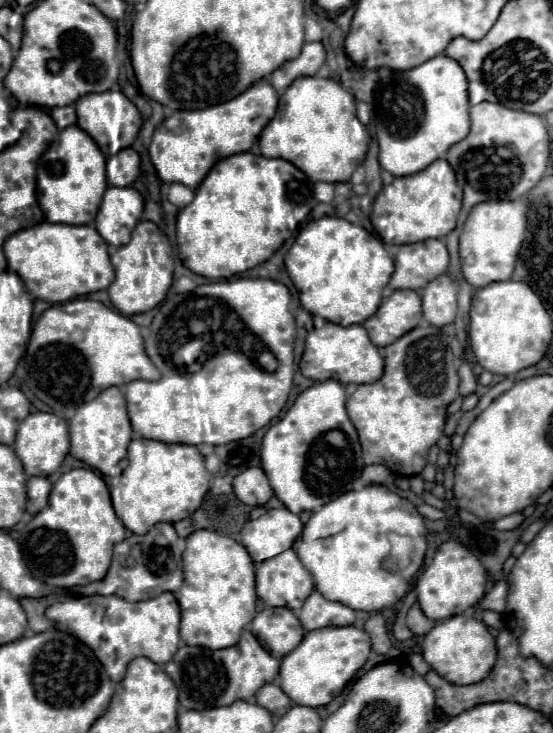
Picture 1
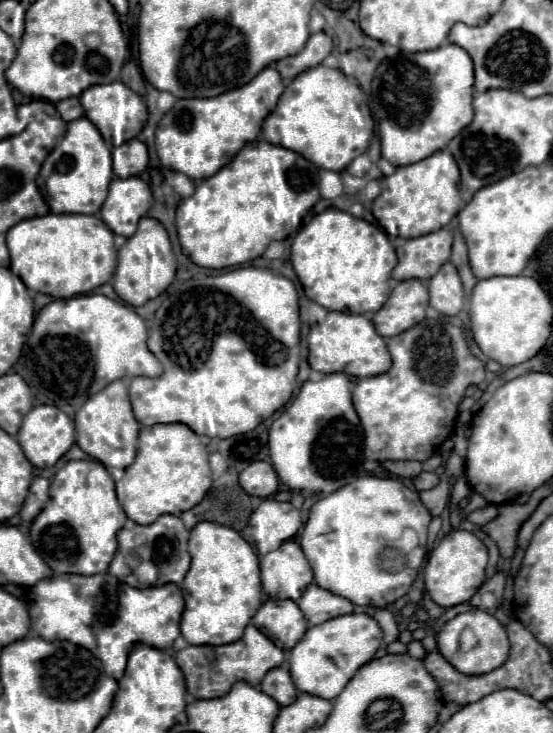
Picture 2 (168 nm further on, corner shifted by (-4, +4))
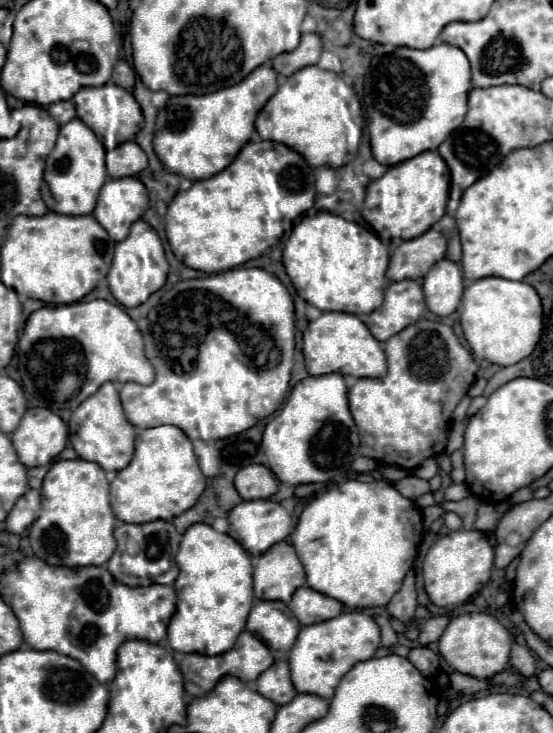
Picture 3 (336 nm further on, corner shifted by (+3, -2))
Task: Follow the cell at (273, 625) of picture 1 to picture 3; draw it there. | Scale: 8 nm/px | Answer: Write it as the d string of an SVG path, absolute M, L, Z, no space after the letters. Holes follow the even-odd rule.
M255 601L247 619L249 633L257 635L271 651L283 653L293 647L299 627L299 621L283 601Z

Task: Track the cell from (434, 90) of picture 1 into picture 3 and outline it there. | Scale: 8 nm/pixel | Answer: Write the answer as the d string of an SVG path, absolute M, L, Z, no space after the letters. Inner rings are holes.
M449 43L433 45L429 49L409 49L409 47L397 47L395 51L373 57L371 67L365 75L369 81L365 81L365 95L363 95L363 107L369 121L369 137L371 137L371 149L373 157L381 165L397 165L409 157L415 157L423 151L435 151L445 137L457 129L467 113L467 93L471 89L471 69L469 59L461 49Z

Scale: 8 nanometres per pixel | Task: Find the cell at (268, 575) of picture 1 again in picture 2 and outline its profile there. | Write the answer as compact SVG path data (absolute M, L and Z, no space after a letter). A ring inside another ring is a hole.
M296 541L282 543L276 551L260 557L262 589L270 599L298 601L314 579L312 567L306 561Z

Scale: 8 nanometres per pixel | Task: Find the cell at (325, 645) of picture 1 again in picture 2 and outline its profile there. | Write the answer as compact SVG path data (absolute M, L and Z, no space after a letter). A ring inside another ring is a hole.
M352 613L310 627L304 639L288 653L290 675L296 683L296 689L322 699L334 699L336 695L340 695L352 675L374 657L380 641L382 629L370 615Z

